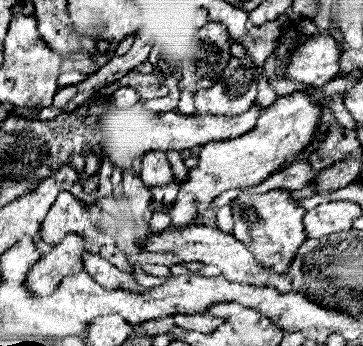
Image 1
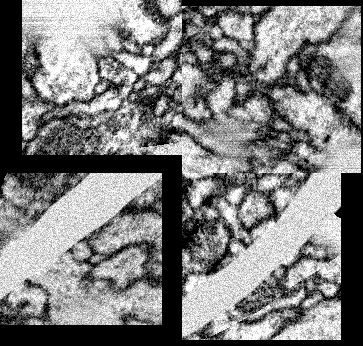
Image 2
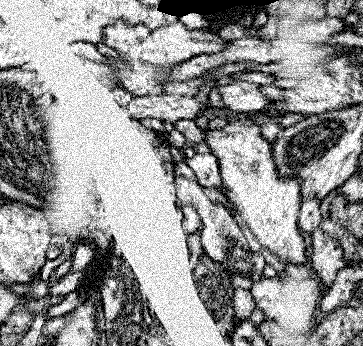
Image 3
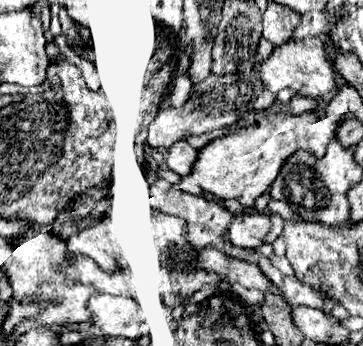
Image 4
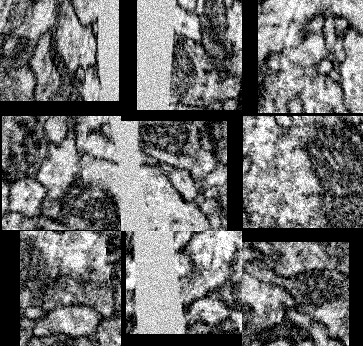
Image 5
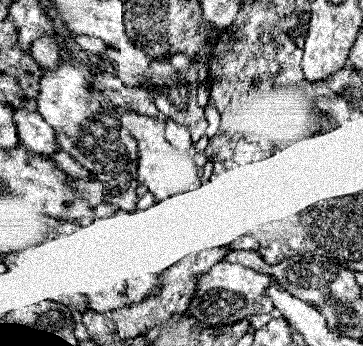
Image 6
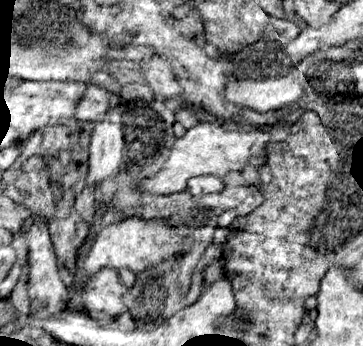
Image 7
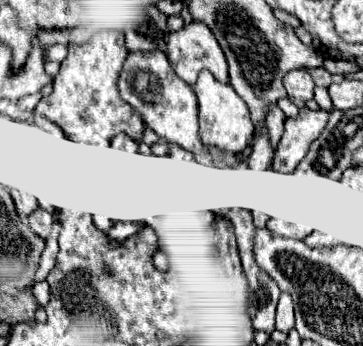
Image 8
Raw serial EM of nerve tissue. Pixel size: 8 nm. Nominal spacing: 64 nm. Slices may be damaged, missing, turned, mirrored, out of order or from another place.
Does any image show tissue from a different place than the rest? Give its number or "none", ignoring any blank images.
8

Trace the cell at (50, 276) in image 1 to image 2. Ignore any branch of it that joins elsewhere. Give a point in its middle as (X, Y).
(127, 266)

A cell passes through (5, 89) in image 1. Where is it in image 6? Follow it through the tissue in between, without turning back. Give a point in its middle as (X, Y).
(332, 31)

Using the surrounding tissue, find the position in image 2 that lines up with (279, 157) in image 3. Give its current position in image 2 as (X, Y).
(299, 49)

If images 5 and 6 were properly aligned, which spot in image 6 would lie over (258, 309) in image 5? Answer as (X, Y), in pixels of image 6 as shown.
(248, 295)

